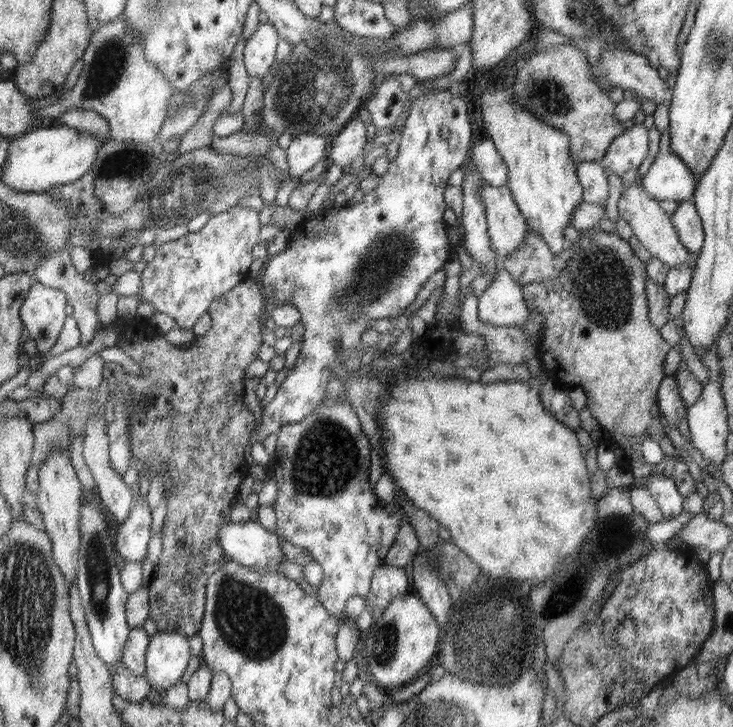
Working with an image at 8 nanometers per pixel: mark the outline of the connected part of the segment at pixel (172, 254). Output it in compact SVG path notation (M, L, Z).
M235 206L227 212L213 215L199 232L189 232L179 240L156 250L154 259L146 264L142 274L142 302L149 303L158 313L176 321L176 326L190 330L207 314L218 296L240 284L254 262L252 248L260 232L256 210Z

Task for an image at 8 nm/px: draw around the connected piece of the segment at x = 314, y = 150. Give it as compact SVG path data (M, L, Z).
M312 133L300 134L291 140L285 151L289 174L298 179L325 158L326 138Z

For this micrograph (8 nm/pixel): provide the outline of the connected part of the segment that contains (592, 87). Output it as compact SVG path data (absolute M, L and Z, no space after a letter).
M573 43L554 45L552 49L542 49L534 53L528 60L524 60L524 64L518 66L516 80L508 88L515 90L515 98L524 108L531 109L548 125L554 125L571 137L571 153L575 161L600 161L607 154L606 148L610 148L616 134L622 134L624 130L622 124L618 124L619 118L615 116L616 104L594 82L594 74L584 56L583 48Z

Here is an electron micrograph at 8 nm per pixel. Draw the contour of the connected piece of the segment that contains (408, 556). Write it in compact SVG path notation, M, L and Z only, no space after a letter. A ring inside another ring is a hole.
M404 514L403 526L399 530L399 538L396 544L387 552L384 563L390 566L402 568L412 562L420 552L419 537L416 536L414 526L410 524L409 518Z

